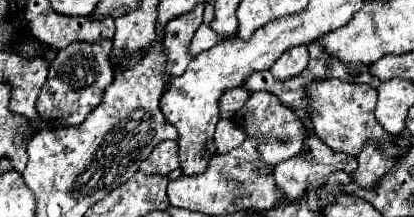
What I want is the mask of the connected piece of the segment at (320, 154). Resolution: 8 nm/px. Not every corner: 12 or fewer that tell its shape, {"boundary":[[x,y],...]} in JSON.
{"boundary":[[307,133],[303,153],[275,167],[277,187],[297,201],[309,183],[345,171],[357,157]]}

